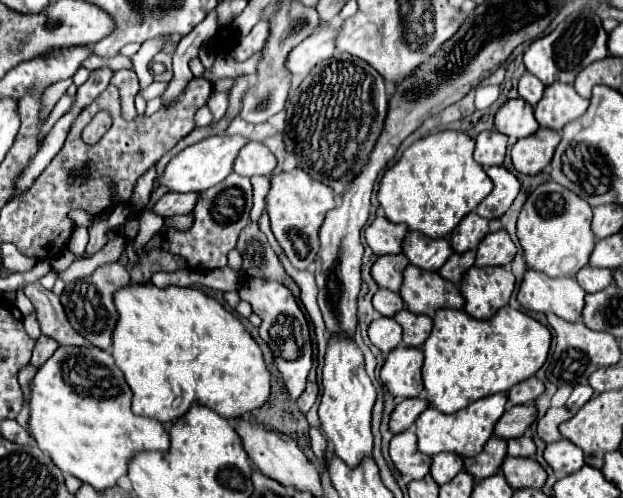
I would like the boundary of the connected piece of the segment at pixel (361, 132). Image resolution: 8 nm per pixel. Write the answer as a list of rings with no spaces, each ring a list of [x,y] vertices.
[[[338,52],[310,70],[310,74],[302,80],[302,84],[290,94],[286,102],[286,112],[288,112],[284,128],[286,150],[296,156],[298,166],[306,170],[310,178],[330,186],[334,194],[340,198],[344,190],[352,184],[352,180],[368,164],[370,152],[374,150],[374,144],[384,128],[384,118],[388,112],[388,96],[384,80],[374,68],[370,68],[360,58],[354,58],[346,52]]]

